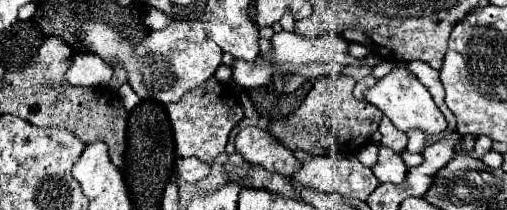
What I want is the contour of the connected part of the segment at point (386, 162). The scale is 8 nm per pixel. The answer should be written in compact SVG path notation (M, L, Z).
M380 142L376 146L378 146L378 162L372 166L372 172L376 174L376 178L380 182L392 182L392 184L404 182L408 168L406 168L400 152L396 152L388 146L382 146Z

